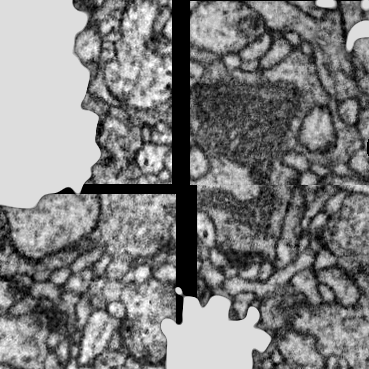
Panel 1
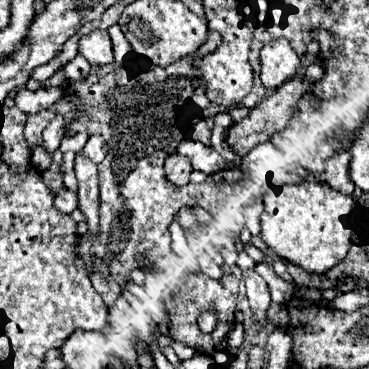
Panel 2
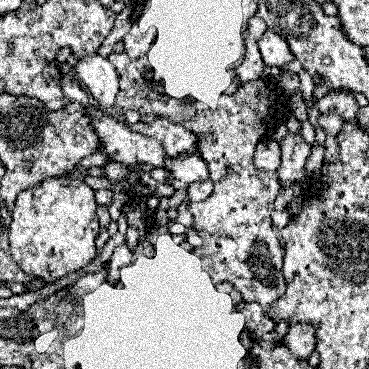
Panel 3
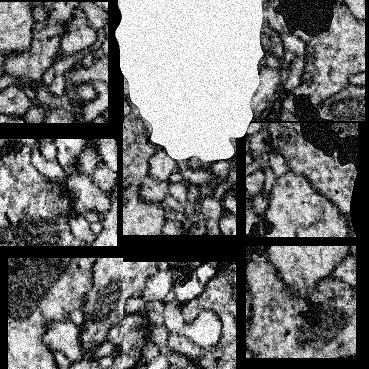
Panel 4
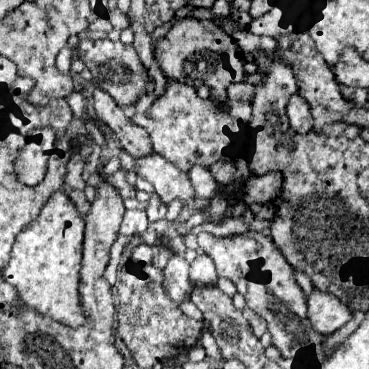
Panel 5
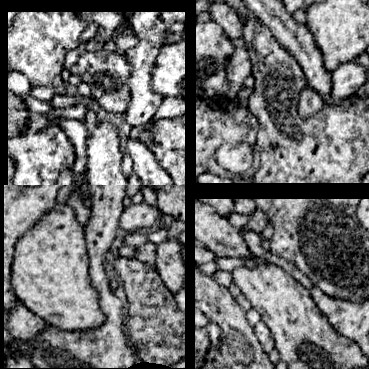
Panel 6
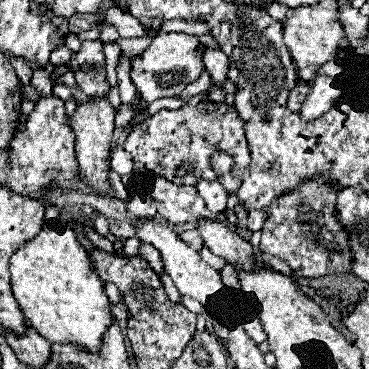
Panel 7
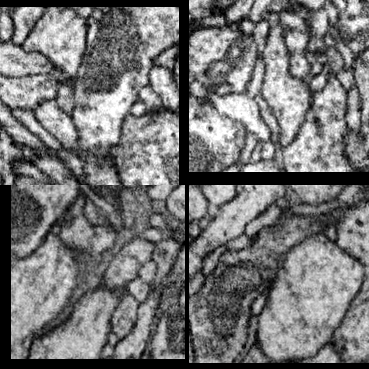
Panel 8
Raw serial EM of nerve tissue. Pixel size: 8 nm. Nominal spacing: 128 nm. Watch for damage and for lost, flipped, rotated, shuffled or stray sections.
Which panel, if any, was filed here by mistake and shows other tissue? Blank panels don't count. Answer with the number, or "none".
none

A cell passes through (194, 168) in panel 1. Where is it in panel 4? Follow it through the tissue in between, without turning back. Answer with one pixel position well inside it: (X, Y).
(151, 191)

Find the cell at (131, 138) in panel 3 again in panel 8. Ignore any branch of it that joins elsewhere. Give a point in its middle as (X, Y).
(124, 266)

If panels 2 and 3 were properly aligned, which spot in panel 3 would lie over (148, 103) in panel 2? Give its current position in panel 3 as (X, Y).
(225, 108)

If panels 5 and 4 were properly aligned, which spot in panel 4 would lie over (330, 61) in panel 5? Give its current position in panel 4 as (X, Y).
(23, 62)

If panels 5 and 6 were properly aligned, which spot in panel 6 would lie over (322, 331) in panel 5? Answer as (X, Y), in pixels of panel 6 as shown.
(332, 345)

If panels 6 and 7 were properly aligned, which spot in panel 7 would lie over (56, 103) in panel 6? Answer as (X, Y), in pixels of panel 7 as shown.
(49, 92)

